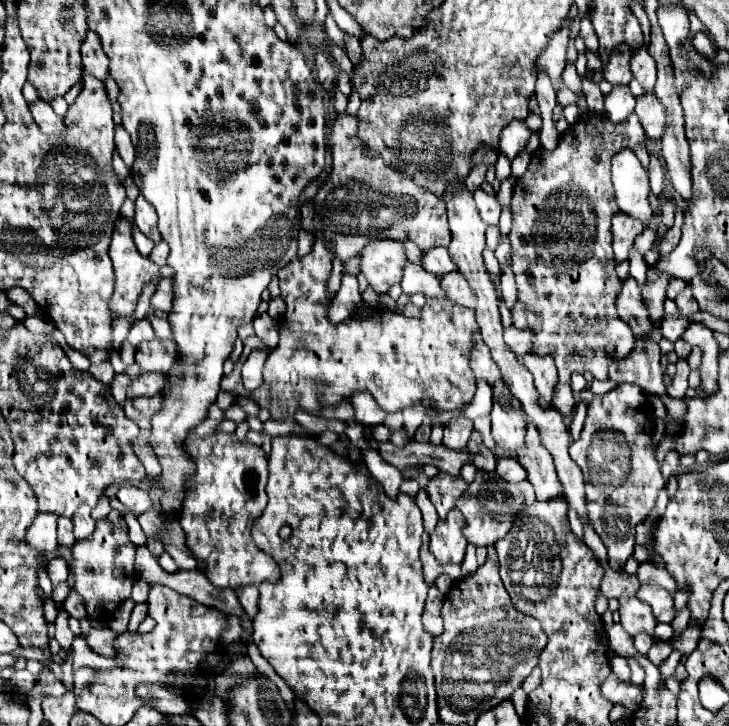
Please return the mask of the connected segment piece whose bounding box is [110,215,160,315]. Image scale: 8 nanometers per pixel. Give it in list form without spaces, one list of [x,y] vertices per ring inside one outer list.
[[[120,215],[118,221],[116,221],[116,227],[114,227],[114,233],[112,233],[112,243],[110,243],[110,259],[114,263],[114,273],[116,273],[116,289],[114,289],[114,295],[112,295],[110,309],[114,313],[120,313],[120,315],[134,313],[136,301],[138,301],[138,297],[142,293],[142,287],[146,283],[150,283],[150,281],[152,283],[160,281],[160,269],[158,269],[158,265],[150,257],[142,255],[136,249],[134,241],[132,241],[132,229],[134,229],[134,223],[128,217]]]

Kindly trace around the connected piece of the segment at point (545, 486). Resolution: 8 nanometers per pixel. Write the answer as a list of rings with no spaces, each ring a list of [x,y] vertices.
[[[528,421],[526,433],[526,447],[518,451],[518,461],[528,471],[528,481],[536,491],[538,501],[552,501],[564,497],[564,489],[560,487],[560,479],[556,475],[552,455],[542,447],[538,431],[534,429],[532,421]]]

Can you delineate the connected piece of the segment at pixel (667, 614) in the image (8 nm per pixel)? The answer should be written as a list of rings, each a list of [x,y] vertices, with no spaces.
[[[640,585],[636,597],[652,607],[652,613],[658,621],[670,623],[674,619],[674,599],[666,589],[658,585]]]

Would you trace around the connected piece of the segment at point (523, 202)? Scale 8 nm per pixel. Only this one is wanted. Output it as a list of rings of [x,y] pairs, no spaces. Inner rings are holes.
[[[582,113],[578,121],[560,135],[558,147],[552,153],[540,149],[532,155],[526,175],[522,175],[514,185],[512,231],[508,233],[508,241],[512,247],[512,271],[516,275],[518,299],[512,309],[512,319],[514,327],[518,329],[530,327],[536,333],[532,347],[534,353],[538,355],[548,353],[554,357],[560,379],[556,385],[552,407],[558,409],[562,415],[570,415],[576,405],[576,399],[570,389],[570,375],[574,371],[590,372],[586,371],[582,357],[592,355],[596,349],[604,349],[604,345],[608,342],[614,343],[618,357],[624,357],[636,343],[630,327],[618,317],[614,305],[622,281],[614,271],[614,253],[610,235],[610,217],[620,211],[610,181],[610,159],[622,147],[633,149],[646,146],[647,141],[644,130],[640,129],[640,121],[636,119],[634,113],[618,125],[608,121],[606,115]]]

